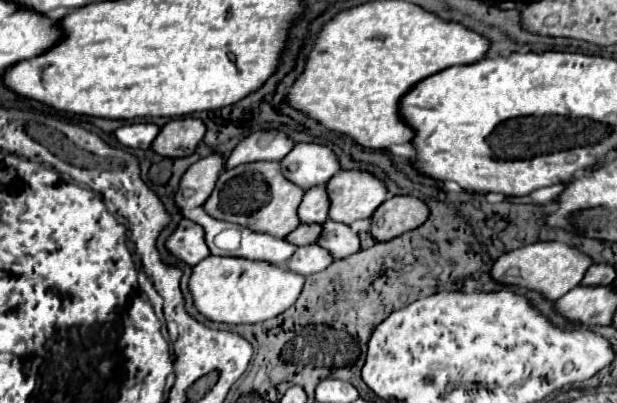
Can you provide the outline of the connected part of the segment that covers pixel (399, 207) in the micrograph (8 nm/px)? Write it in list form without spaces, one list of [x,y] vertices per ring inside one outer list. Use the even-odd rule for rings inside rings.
[[[393,196],[375,210],[369,234],[375,242],[393,240],[409,230],[415,230],[427,218],[429,218],[429,208],[419,198]]]

